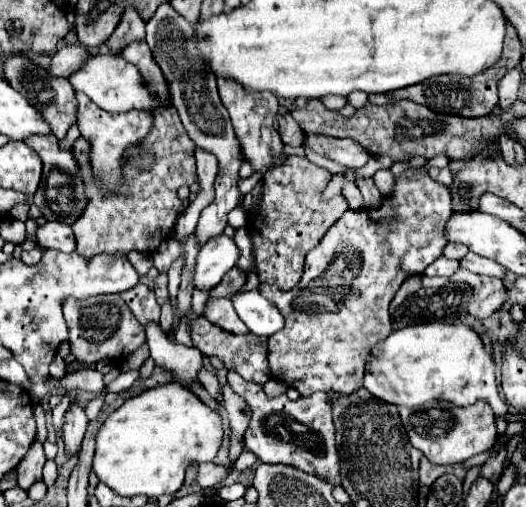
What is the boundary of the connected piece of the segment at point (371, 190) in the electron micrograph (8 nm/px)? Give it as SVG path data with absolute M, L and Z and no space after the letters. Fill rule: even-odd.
M356 177L354 181L364 197L364 207L378 207L378 203L382 203L382 193L378 191L378 187L374 185L372 179L364 179L364 177Z

